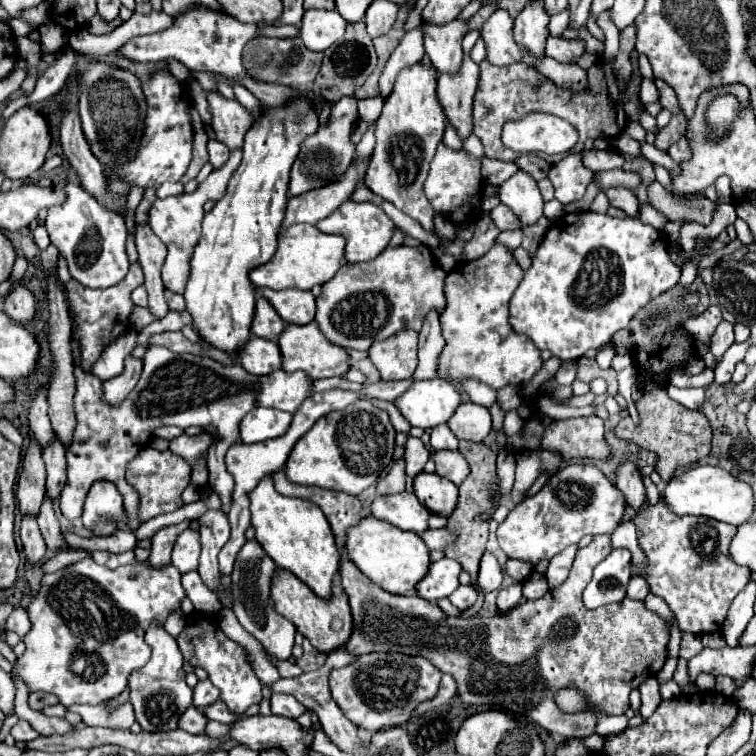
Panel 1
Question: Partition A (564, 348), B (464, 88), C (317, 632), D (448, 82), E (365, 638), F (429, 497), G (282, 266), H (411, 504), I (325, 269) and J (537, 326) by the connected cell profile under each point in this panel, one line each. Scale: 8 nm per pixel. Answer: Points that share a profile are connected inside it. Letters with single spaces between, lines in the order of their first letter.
A J
B D
C
E
F
G I
H

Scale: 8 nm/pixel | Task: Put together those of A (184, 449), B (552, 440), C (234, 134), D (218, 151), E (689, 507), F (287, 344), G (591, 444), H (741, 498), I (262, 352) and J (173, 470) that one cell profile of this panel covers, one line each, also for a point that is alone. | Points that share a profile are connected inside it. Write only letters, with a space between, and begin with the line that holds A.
A
B G
C
D
E H
F
I
J

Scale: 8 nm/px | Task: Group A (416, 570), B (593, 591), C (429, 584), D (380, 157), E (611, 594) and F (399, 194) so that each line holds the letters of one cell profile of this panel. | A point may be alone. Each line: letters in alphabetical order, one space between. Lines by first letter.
A
B E
C
D F

